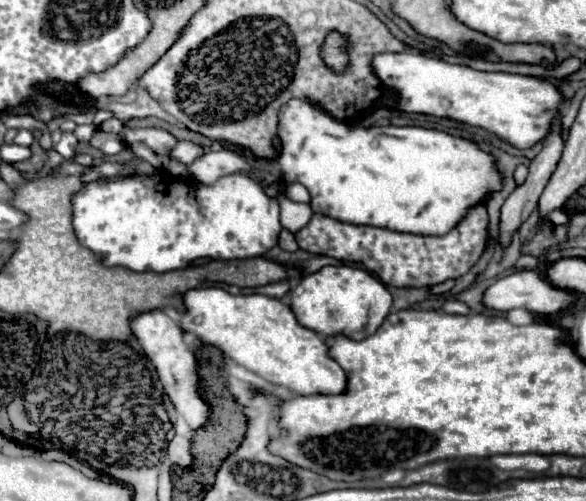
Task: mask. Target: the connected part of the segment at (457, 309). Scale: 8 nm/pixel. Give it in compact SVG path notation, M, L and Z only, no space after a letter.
M449 300L443 304L443 310L447 314L469 314L471 308L465 304L465 302L459 302L459 300Z

